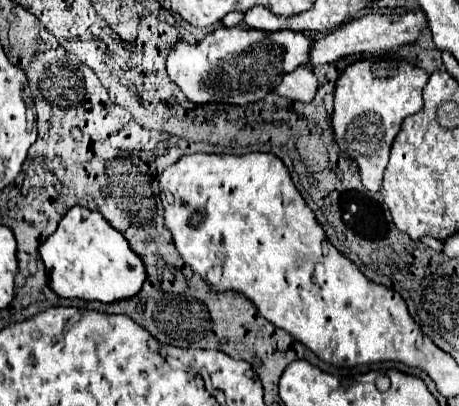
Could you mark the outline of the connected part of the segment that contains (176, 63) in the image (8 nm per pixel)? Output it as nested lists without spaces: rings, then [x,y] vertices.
[[[244,24],[232,28],[220,26],[200,44],[178,40],[166,58],[166,72],[168,78],[194,104],[216,102],[246,106],[262,100],[276,88],[276,84],[280,84],[284,74],[308,62],[310,46],[312,40],[306,38],[302,32],[262,32],[252,30]]]

